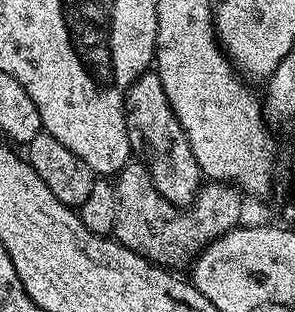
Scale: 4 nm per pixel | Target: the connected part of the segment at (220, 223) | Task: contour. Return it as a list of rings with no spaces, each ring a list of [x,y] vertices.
[[[128,162],[114,177],[113,183],[117,194],[114,239],[168,270],[179,270],[183,263],[186,265],[197,257],[218,236],[240,227],[242,221],[239,219],[243,216],[244,197],[240,189],[226,182],[204,183],[190,208],[179,208],[161,198],[149,170],[138,162]]]

